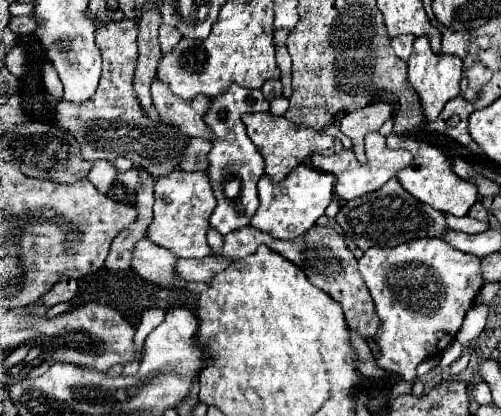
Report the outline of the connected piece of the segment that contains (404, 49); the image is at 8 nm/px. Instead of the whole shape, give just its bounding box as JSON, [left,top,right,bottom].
[391,34,413,60]

